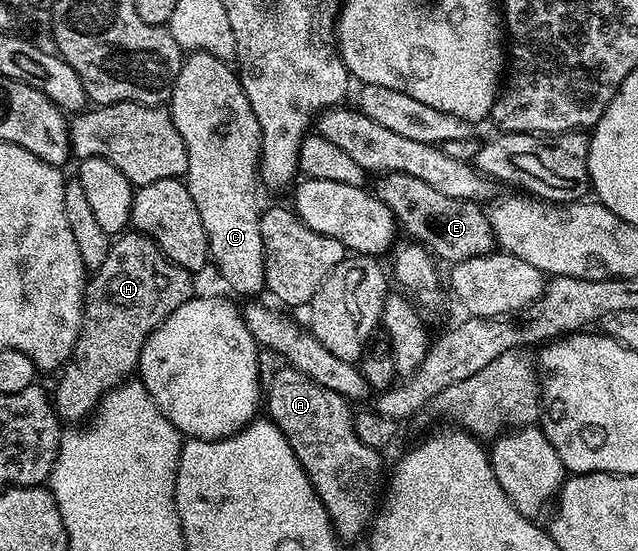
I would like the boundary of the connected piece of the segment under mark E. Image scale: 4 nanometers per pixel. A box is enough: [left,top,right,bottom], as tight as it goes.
[375,171,495,265]

